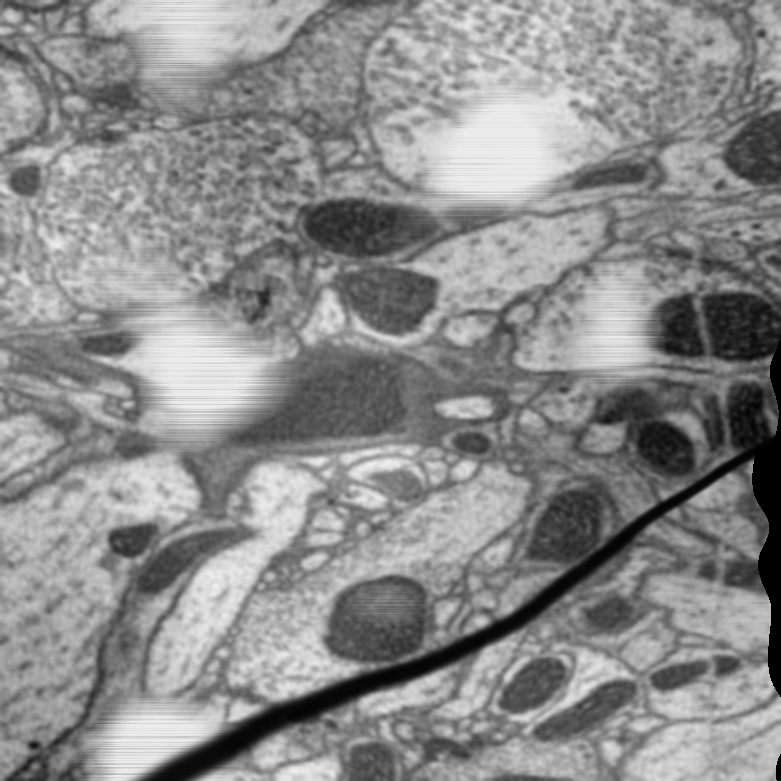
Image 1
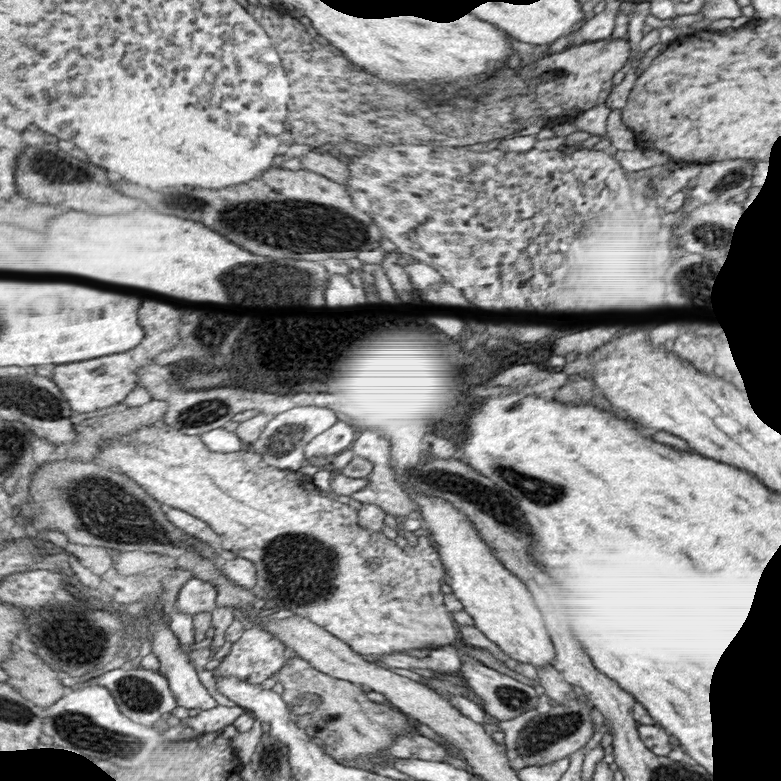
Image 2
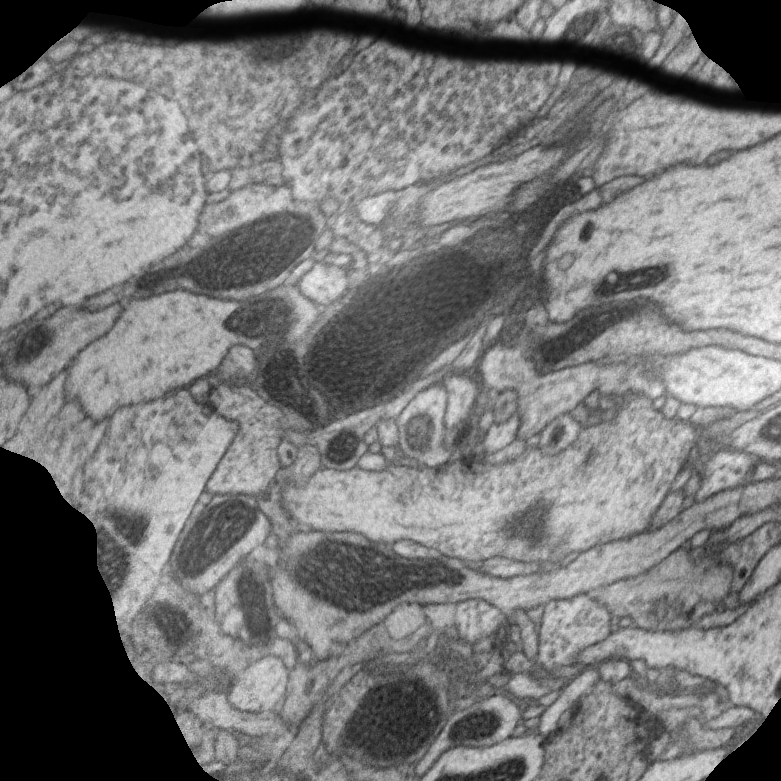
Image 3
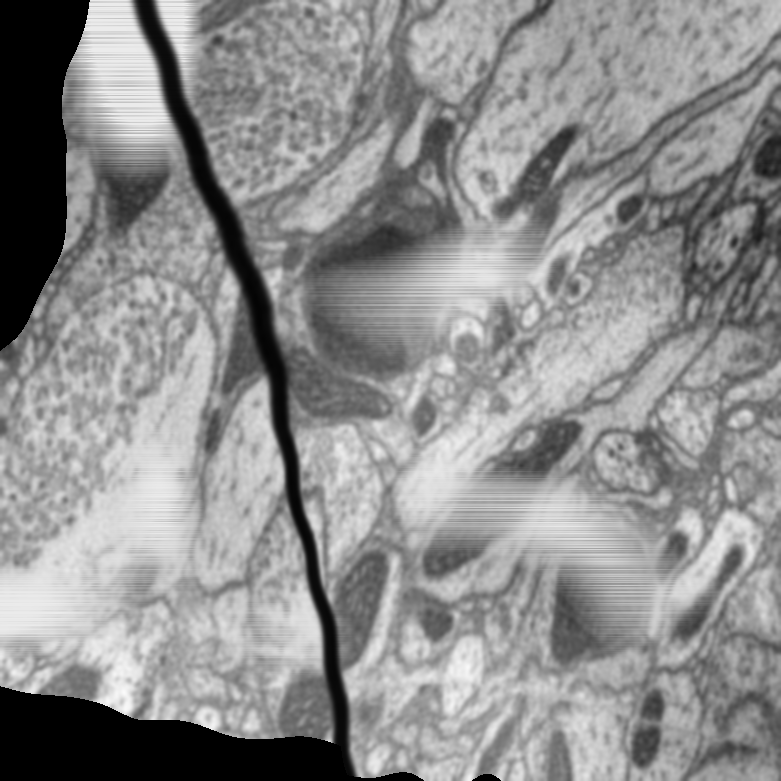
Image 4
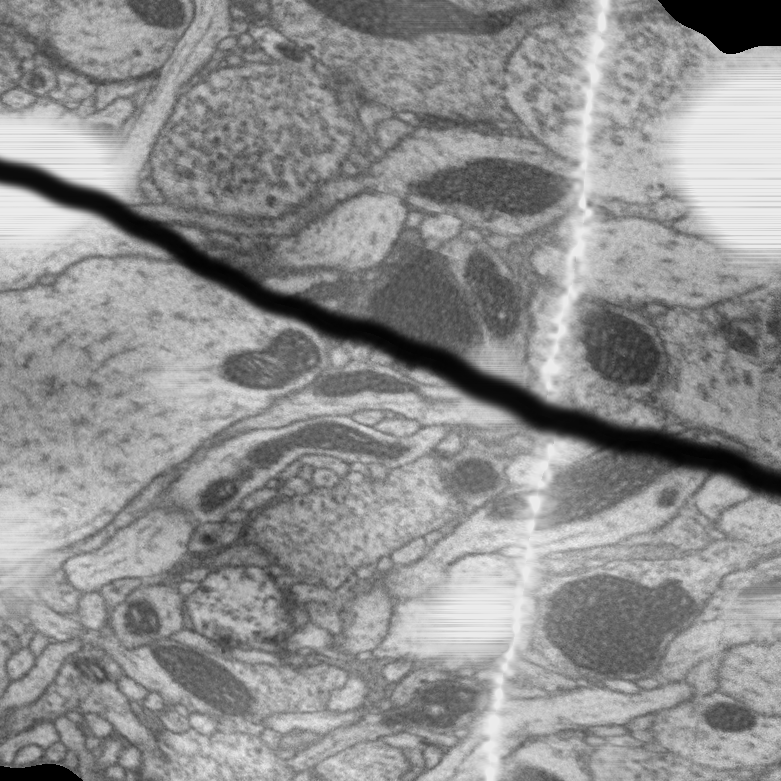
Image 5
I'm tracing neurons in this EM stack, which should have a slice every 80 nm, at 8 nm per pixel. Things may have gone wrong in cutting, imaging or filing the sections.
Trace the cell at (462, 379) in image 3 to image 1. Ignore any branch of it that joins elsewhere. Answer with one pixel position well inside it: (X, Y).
(365, 498)

